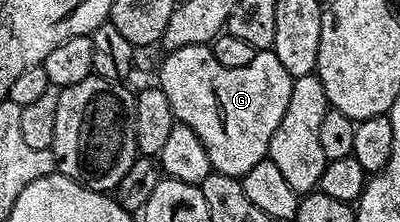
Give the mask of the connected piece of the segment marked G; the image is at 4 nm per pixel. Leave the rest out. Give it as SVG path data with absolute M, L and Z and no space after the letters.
M184 44L164 54L159 87L167 94L167 102L171 102L174 121L191 126L191 130L199 134L199 142L203 142L207 150L213 171L240 178L251 170L251 166L259 166L259 162L269 155L269 143L287 110L287 101L291 99L295 77L283 70L283 62L275 58L272 50L258 50L247 66L219 66L208 44Z

